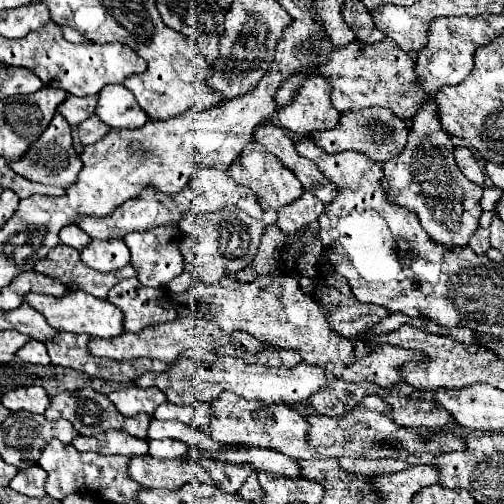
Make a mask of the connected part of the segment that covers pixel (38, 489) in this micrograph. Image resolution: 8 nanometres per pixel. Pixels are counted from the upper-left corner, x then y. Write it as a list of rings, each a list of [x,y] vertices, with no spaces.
[[[35,465],[21,469],[9,487],[27,497],[45,497],[45,479],[47,473],[39,465]]]

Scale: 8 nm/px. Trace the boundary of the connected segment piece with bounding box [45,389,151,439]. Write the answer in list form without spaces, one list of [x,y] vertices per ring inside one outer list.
[[[79,389],[79,391],[67,391],[67,393],[59,393],[57,397],[51,399],[49,409],[45,411],[45,417],[49,421],[57,421],[57,419],[67,419],[81,435],[97,435],[101,431],[109,431],[109,429],[123,429],[133,437],[145,439],[147,435],[147,423],[149,423],[149,415],[135,415],[135,417],[123,417],[119,415],[119,411],[115,409],[115,405],[107,399],[107,395],[97,393],[93,389]]]

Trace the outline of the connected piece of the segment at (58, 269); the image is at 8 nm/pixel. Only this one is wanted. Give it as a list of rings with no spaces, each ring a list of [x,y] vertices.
[[[63,243],[51,249],[47,259],[41,259],[35,265],[35,271],[47,277],[55,277],[69,291],[85,291],[97,299],[107,299],[107,291],[121,279],[135,277],[135,269],[131,265],[111,273],[93,271],[87,265],[83,265],[83,261],[79,259],[79,251]]]

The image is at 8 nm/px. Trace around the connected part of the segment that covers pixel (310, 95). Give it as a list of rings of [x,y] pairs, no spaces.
[[[311,75],[295,93],[289,105],[279,107],[277,119],[281,127],[295,135],[311,135],[333,129],[341,113],[331,103],[331,85],[323,75]]]

